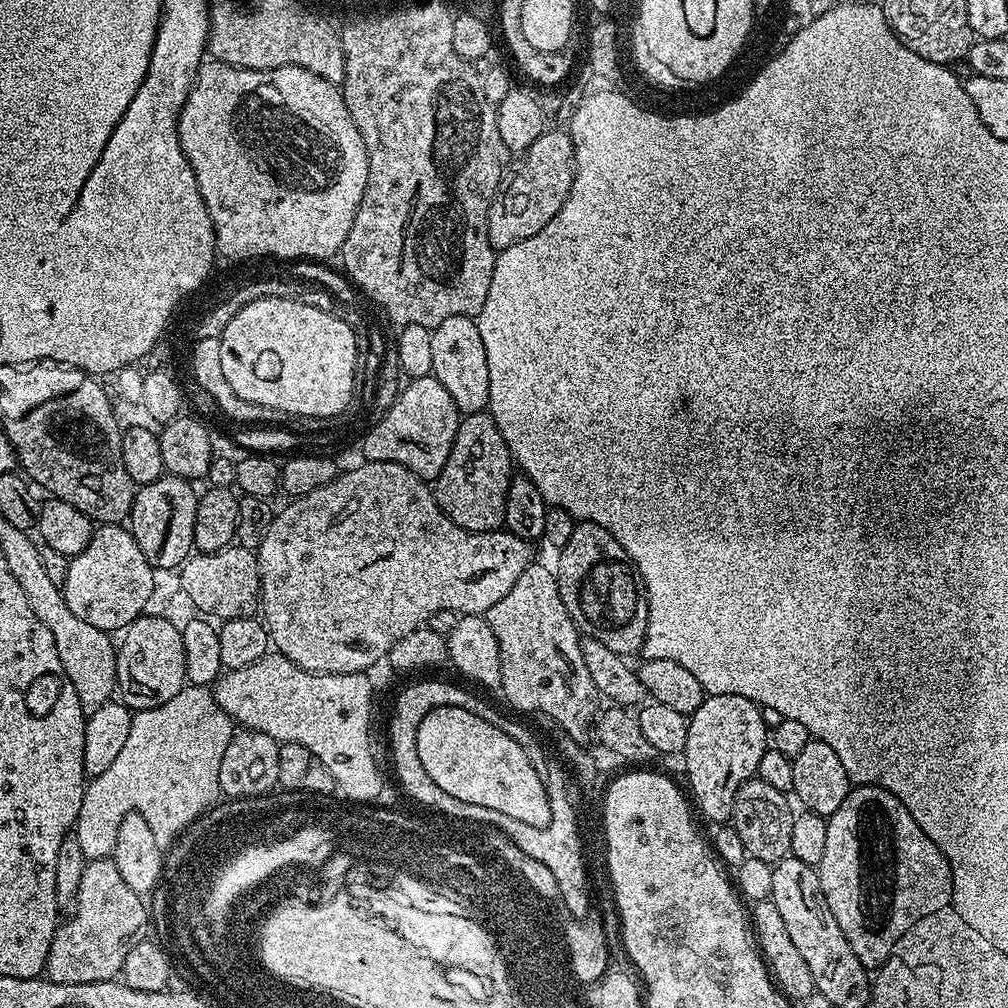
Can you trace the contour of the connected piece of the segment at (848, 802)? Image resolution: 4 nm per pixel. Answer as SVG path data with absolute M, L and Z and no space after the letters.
M862 784L853 787L849 791L848 797L842 802L842 806L838 806L838 810L834 810L834 814L827 817L827 821L826 847L824 853L822 853L822 862L818 866L820 885L822 886L822 894L826 898L826 906L830 906L830 914L834 914L834 922L838 922L842 934L846 934L846 942L850 942L850 950L854 950L854 954L858 954L858 962L862 962L862 966L866 969L879 969L880 965L887 962L888 955L894 950L896 943L918 921L951 905L952 871L947 858L942 854L942 850L938 850L938 846L934 846L934 842L930 842L930 838L926 838L922 826L918 826L918 822L914 822L910 810L906 810L906 806L902 806L902 802L898 802L898 798L894 798L894 794L876 788L873 784Z

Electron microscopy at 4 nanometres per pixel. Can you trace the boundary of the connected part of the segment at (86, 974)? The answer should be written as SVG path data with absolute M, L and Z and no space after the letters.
M87 861L77 900L68 921L57 927L48 951L47 979L54 982L102 982L123 973L126 956L149 935L145 897L130 890L118 874L116 861Z

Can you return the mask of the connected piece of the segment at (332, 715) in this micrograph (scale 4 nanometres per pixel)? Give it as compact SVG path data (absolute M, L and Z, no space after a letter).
M279 654L263 656L245 668L225 671L214 685L218 706L233 722L240 720L245 729L270 734L280 744L305 744L330 770L337 789L352 799L352 802L376 802L385 791L385 777L380 776L376 756L372 753L372 684L362 672L350 674L322 674L307 672Z

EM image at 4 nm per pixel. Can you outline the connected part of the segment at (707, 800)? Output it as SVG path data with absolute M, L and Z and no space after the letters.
M738 694L705 695L698 710L694 710L688 717L688 733L682 759L684 768L688 771L688 784L692 787L690 796L701 817L704 815L706 819L716 820L715 822L724 822L731 817L734 794L738 794L747 780L756 776L758 762L762 762L762 754L768 747L768 730L763 724L763 714L758 705Z

